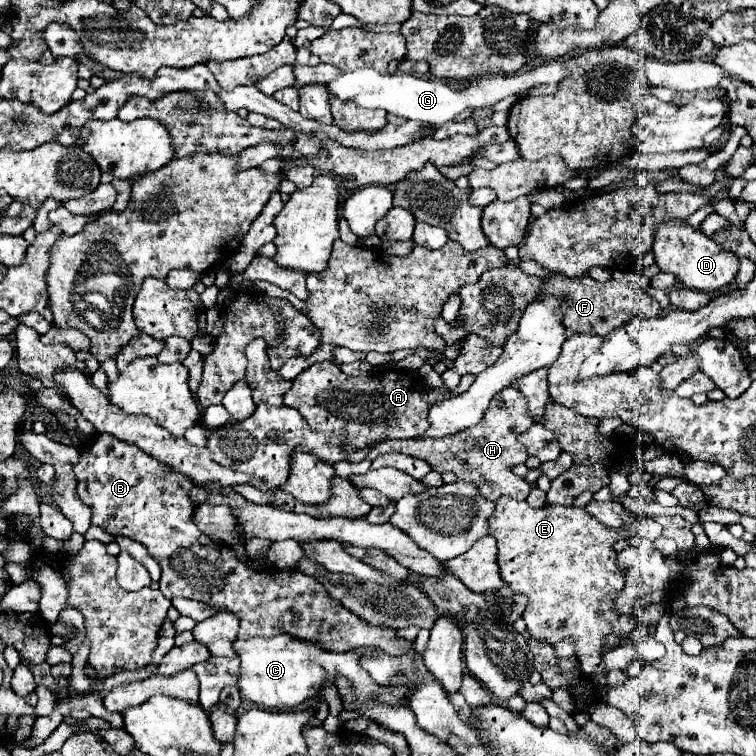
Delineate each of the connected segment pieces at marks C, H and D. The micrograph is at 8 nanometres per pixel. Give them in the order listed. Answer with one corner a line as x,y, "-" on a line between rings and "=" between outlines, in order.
288,635
240,639
240,641
234,641
232,647
240,657
240,675
238,675
240,695
242,699
248,699
252,703
258,703
264,707
296,707
302,701
320,693
326,673
330,681
334,681
336,673
340,673
352,679
352,683
356,683
358,699
366,699
368,695
376,693
386,703
404,705
404,691
384,691
384,687
376,685
376,681
372,681
370,675
358,667
360,649
346,651
346,653
332,653
322,649
320,645
302,643
=
508,387
508,389
500,391
496,395
496,399
492,399
492,405
488,407
488,411
484,413
484,419
478,425
468,427
456,435
448,435
444,439
382,441
368,453
368,459
372,461
378,455
388,453
388,451
404,453
404,455
430,463
430,467
438,473
452,471
452,473
456,473
458,479
476,483
486,499
496,501
502,495
508,495
512,499
526,499
532,487
524,479
516,477
512,473
512,467
518,463
526,463
526,459
528,459
526,447
516,437
522,431
526,431
532,423
534,423
532,417
528,417
528,413
526,413
526,399
522,397
520,391
=
662,221
656,225
654,233
654,259
660,271
672,273
684,287
696,291
718,291
720,287
732,283
738,273
738,257
726,251
722,245
714,243
700,229
694,229
688,221

